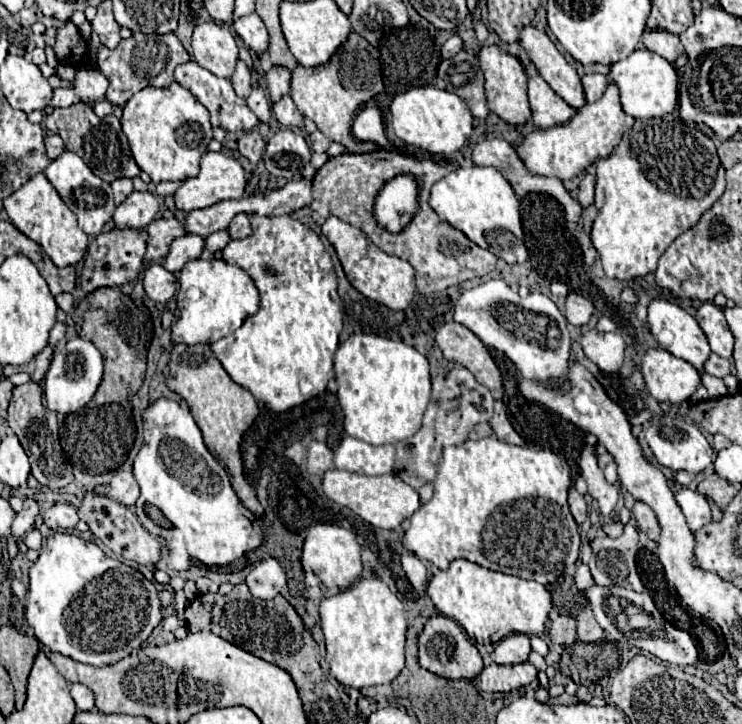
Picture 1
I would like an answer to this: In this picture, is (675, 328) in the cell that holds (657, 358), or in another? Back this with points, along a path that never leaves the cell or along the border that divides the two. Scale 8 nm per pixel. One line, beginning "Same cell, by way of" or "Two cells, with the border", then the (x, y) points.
Two cells, with the border (659, 347), (666, 349), (675, 357), (679, 357), (680, 360), (687, 361), (702, 376)

